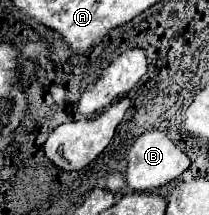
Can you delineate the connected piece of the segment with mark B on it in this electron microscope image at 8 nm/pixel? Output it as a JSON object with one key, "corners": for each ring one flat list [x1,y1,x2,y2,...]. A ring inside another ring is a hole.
{"corners":[[145,132,141,134,135,144,129,150,129,164,127,164,127,172,125,172,125,180,127,186,133,192,147,192,159,186,165,186,167,182,175,180,177,176,181,176,185,170,189,168,189,158,185,152,181,152,169,138,165,132]]}

